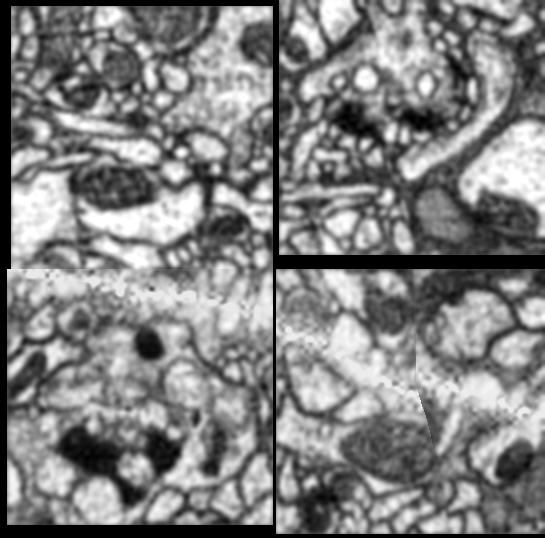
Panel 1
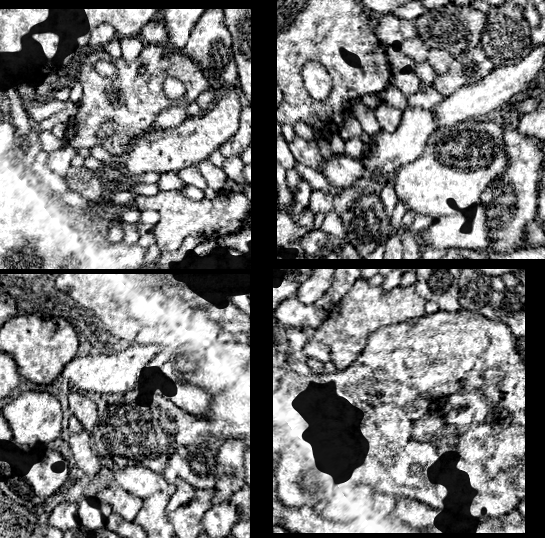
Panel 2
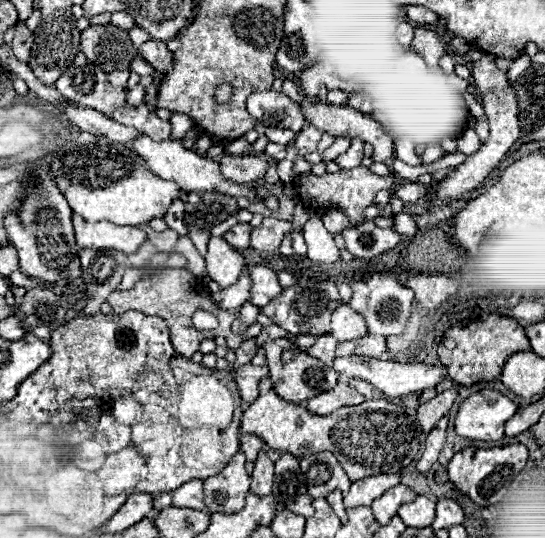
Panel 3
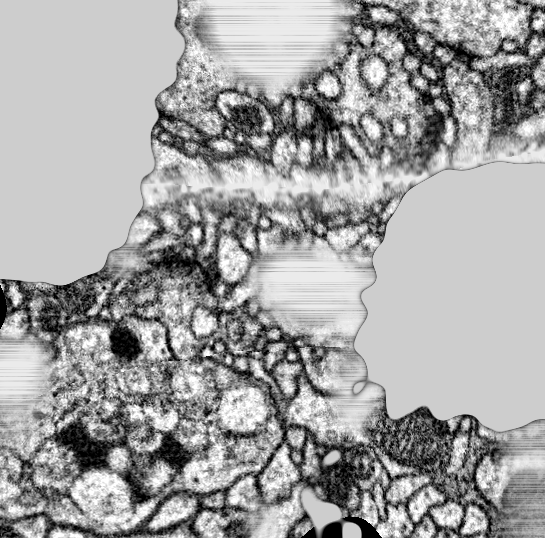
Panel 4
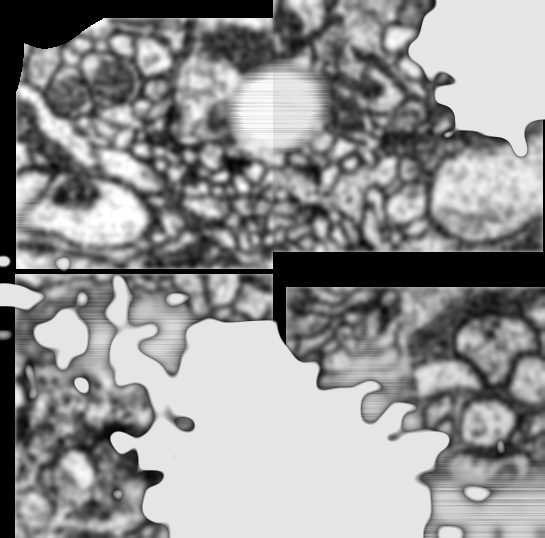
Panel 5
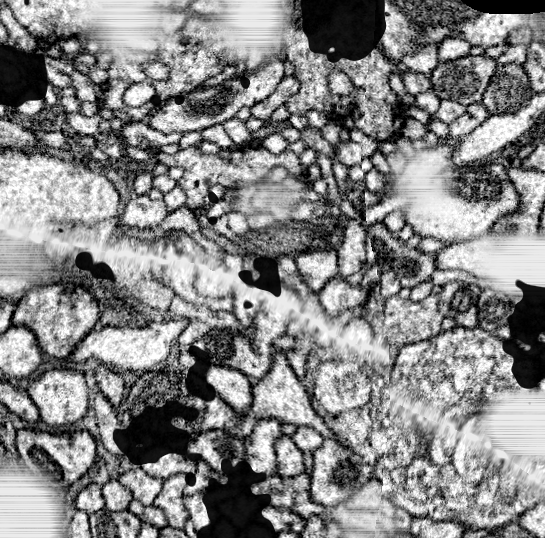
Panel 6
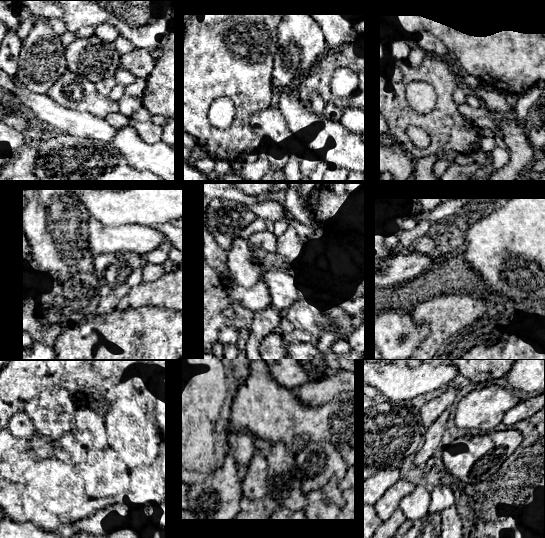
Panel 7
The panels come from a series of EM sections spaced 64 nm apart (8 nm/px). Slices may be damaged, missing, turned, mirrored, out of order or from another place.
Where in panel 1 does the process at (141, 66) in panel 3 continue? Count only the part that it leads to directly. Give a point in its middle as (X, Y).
(151, 76)

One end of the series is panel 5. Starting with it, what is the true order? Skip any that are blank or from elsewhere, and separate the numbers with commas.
5, 6, 2, 7, 3, 4, 1

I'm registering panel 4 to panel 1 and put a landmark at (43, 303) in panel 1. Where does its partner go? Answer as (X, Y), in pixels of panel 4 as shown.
(17, 302)

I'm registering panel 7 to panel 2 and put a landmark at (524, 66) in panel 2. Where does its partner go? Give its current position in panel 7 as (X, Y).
(23, 91)

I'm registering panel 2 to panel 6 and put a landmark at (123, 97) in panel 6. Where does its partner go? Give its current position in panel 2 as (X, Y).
(94, 129)

